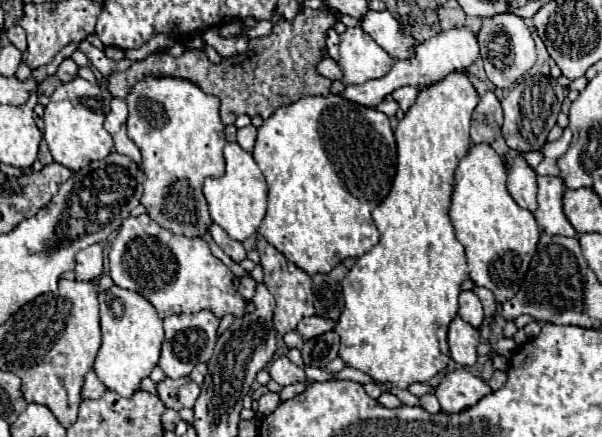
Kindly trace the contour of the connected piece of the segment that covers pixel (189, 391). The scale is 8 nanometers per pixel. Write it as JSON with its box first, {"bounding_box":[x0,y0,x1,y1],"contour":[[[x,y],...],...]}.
{"bounding_box":[158,377,200,411],"contour":[[[190,377],[170,379],[158,383],[158,397],[164,403],[164,407],[180,411],[184,407],[192,407],[200,395],[200,387]]]}

